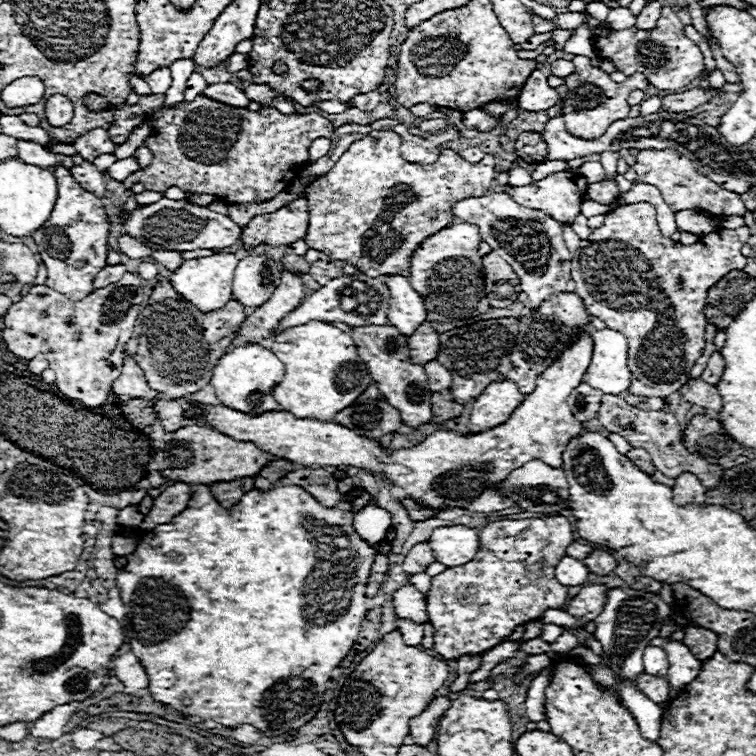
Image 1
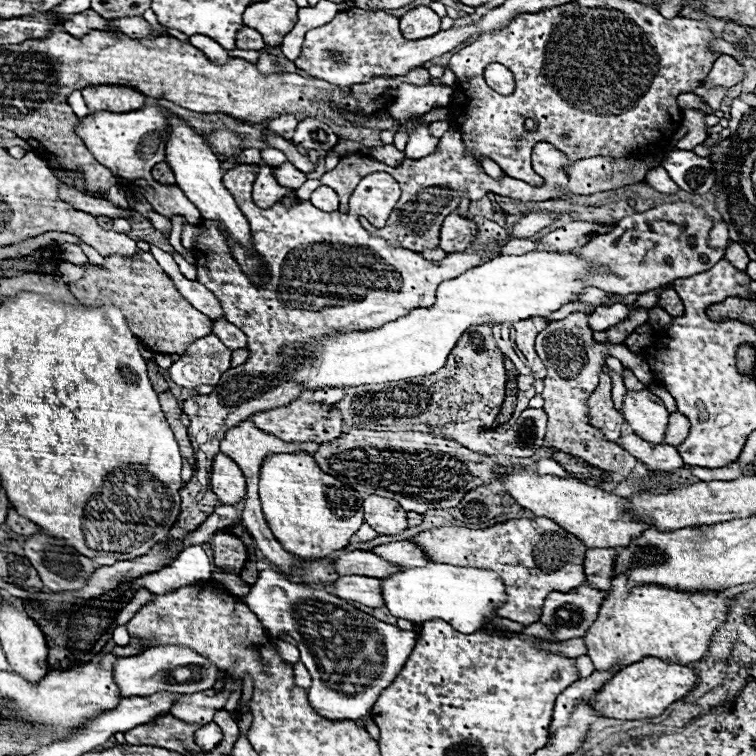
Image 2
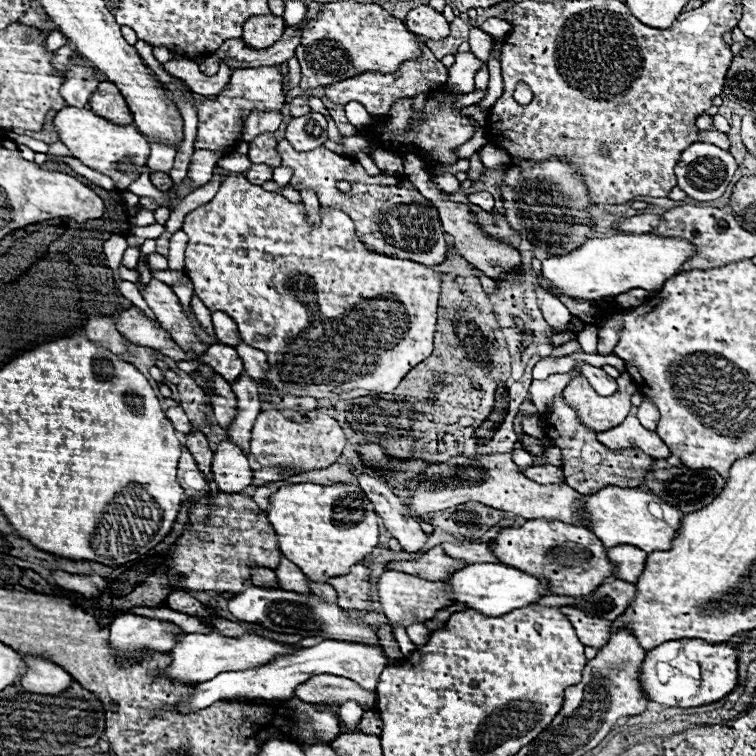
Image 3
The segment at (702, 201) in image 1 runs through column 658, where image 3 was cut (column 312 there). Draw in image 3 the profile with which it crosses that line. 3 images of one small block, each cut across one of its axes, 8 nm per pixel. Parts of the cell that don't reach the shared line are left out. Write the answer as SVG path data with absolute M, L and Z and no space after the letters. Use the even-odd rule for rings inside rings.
M286 140L278 142L278 154L282 166L292 168L292 178L288 186L294 190L314 190L320 206L332 206L334 210L344 210L356 226L356 236L376 254L388 254L396 258L408 258L424 266L438 266L446 258L444 230L438 214L432 210L428 200L408 182L404 176L368 176L366 170L354 160L344 158L326 150L324 146L310 152L296 152ZM338 182L350 182L350 192L340 192Z

